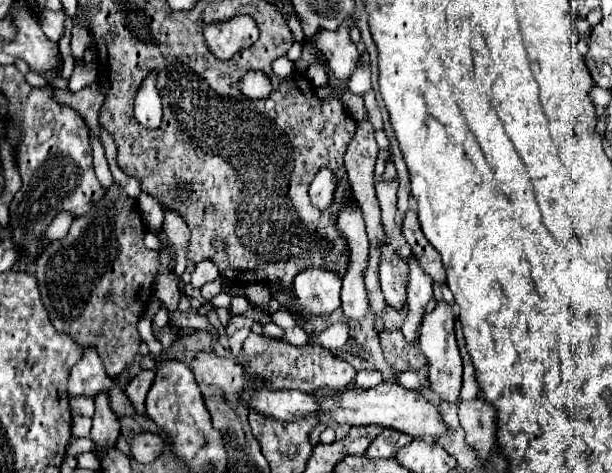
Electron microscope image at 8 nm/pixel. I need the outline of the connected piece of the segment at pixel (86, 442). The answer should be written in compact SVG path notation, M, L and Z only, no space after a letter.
M73 438L67 448L67 454L77 456L81 452L93 452L93 450L95 450L95 444L91 442L91 438Z

